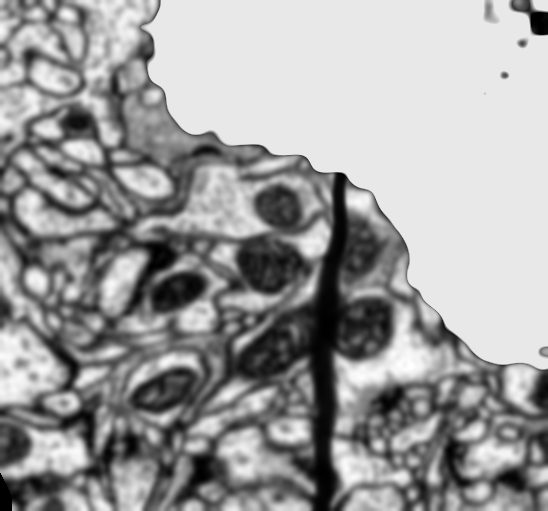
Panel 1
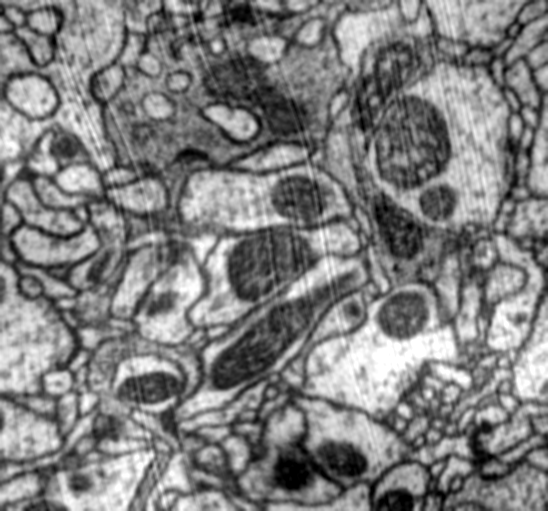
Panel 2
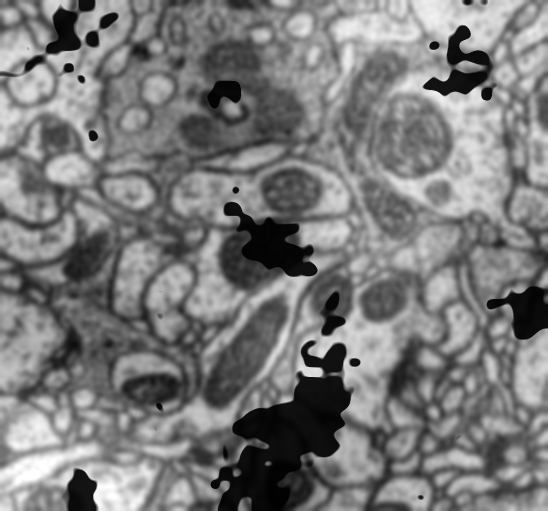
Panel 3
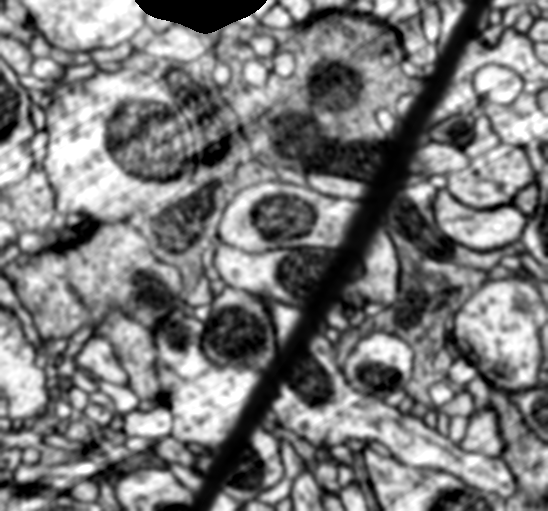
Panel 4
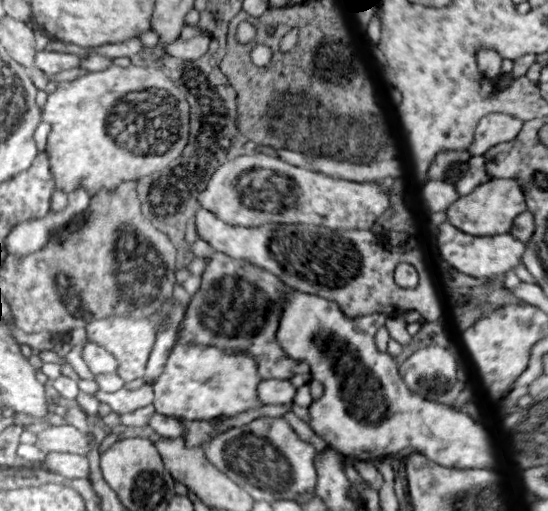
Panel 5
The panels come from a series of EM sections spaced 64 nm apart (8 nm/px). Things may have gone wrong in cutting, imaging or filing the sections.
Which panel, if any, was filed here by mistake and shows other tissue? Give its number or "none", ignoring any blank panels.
none

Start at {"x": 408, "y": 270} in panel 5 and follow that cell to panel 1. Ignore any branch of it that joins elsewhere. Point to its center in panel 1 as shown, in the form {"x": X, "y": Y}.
{"x": 178, "y": 297}

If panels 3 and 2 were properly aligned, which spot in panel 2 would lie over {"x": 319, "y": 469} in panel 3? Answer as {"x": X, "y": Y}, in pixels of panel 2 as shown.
{"x": 331, "y": 458}

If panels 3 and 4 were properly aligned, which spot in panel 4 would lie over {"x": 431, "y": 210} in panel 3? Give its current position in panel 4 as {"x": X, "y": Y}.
{"x": 133, "y": 219}

